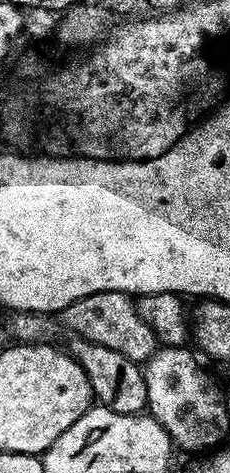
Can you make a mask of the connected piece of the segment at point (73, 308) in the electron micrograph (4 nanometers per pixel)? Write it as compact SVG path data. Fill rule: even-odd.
M102 291L81 297L63 310L61 323L62 319L74 338L84 339L93 345L105 345L105 349L114 349L134 363L142 365L155 356L157 340L153 329L141 321L135 308L135 299L126 291Z

